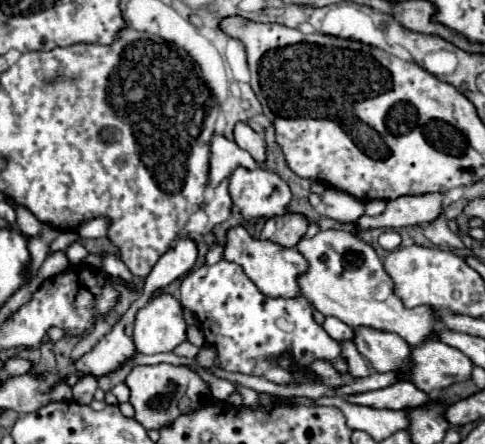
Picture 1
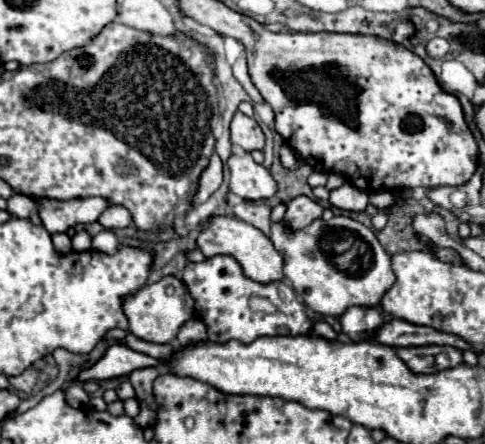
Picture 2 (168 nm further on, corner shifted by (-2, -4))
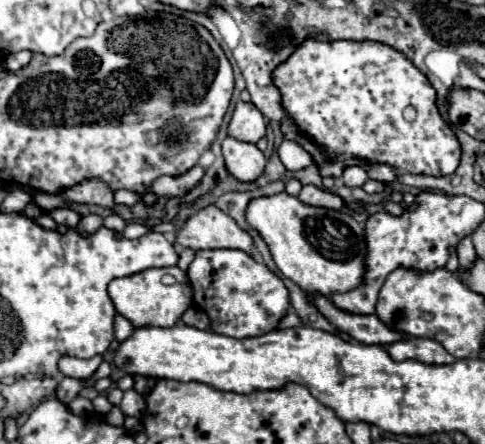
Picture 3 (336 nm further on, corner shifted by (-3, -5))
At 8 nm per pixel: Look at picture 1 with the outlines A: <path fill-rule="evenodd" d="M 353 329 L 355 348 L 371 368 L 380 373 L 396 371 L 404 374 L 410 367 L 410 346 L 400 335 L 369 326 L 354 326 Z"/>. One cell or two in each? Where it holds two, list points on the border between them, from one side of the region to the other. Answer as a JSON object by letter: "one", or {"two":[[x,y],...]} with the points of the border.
{"A":"one"}

